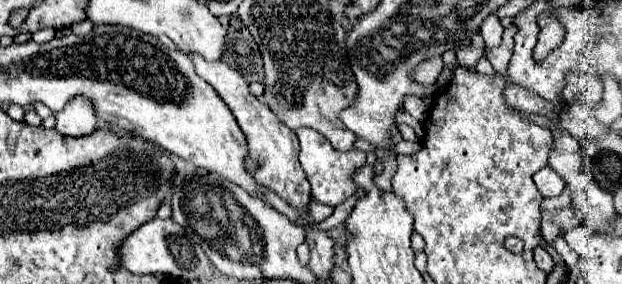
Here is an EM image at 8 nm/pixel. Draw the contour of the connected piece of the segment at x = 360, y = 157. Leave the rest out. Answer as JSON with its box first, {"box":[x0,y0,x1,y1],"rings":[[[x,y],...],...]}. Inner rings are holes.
{"box":[297,127,365,207],"rings":[[[303,127],[297,131],[299,143],[301,143],[301,167],[307,173],[307,179],[311,183],[311,195],[315,201],[319,203],[331,203],[333,207],[343,203],[345,199],[353,197],[355,193],[355,185],[351,181],[351,175],[355,173],[357,167],[361,167],[365,163],[365,153],[363,151],[349,151],[349,153],[341,153],[335,151],[331,147],[331,143],[317,131]]]}

